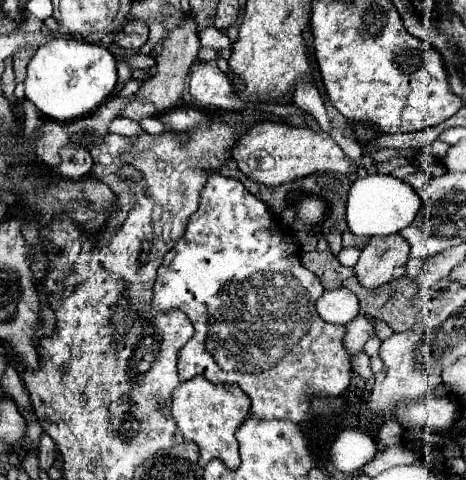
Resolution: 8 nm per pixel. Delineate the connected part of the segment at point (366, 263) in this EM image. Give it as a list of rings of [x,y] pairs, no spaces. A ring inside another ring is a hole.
[[[400,235],[372,237],[370,243],[362,249],[358,263],[354,265],[354,275],[360,285],[376,289],[384,283],[390,283],[396,277],[406,273],[408,261],[408,243]]]

